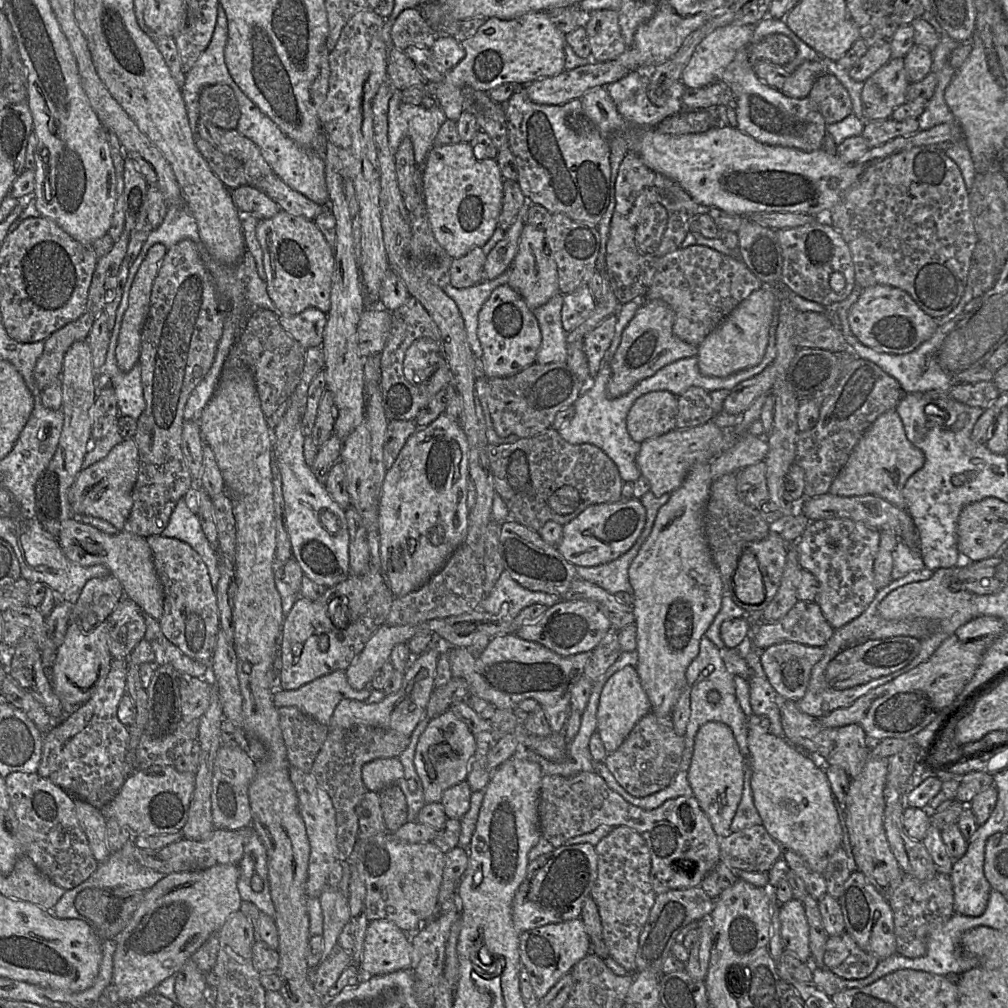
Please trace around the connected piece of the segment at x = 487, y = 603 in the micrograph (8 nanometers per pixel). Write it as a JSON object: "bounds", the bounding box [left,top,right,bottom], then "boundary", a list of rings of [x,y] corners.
{"bounds":[477,569,567,619],"boundary":[[[504,569],[492,591],[480,601],[477,610],[513,619],[530,605],[543,604],[549,608],[559,601],[567,600],[562,600],[557,595],[528,590]]]}

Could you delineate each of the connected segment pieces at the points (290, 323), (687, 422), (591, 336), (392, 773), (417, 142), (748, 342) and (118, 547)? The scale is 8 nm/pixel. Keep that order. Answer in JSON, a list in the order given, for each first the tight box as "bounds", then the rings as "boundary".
[{"bounds":[280,307,327,349],"boundary":[[[310,307],[296,315],[280,315],[281,326],[305,349],[320,347],[323,343],[323,331],[327,323],[327,314]]]},{"bounds":[676,387,715,428],"boundary":[[[690,387],[678,396],[676,428],[699,426],[713,420],[715,413],[710,393],[701,387]]]},{"bounds":[583,314,617,378],"boundary":[[[617,314],[610,315],[583,339],[589,373],[592,378],[597,376],[602,366],[605,353],[610,347],[615,335],[617,321]]]},{"bounds":[362,757,404,793],"boundary":[[[398,757],[375,759],[362,768],[362,779],[367,790],[377,793],[388,785],[396,784],[403,775],[404,768]]]},{"bounds":[388,89,446,167],"boundary":[[[397,89],[388,107],[388,141],[392,154],[397,151],[401,141],[409,137],[415,161],[423,167],[438,130],[446,119],[439,105],[427,109],[422,105],[403,102],[402,92]]]},{"bounds":[698,285,778,377],"boundary":[[[762,285],[741,301],[698,346],[701,374],[726,377],[759,364],[765,354],[773,311],[778,310],[778,289]]]},{"bounds":[57,517,164,621],"boundary":[[[72,517],[62,523],[57,541],[70,561],[82,566],[106,566],[110,573],[120,581],[125,596],[133,600],[145,613],[159,621],[163,613],[164,592],[146,538],[123,530],[109,535]]]}]

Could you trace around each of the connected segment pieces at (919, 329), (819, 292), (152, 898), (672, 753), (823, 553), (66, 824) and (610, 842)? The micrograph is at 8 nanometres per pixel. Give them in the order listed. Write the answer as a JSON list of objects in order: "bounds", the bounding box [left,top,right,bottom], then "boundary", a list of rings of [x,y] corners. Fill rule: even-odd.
[{"bounds":[848,284,938,354],"boundary":[[[880,284],[863,288],[849,310],[848,322],[852,333],[862,344],[890,354],[906,354],[915,350],[938,327],[935,319],[922,311],[907,292]]]},{"bounds":[776,219,856,307],"boundary":[[[826,219],[780,229],[776,233],[783,258],[782,288],[824,307],[830,307],[850,295],[856,285],[852,255],[843,237]],[[834,273],[840,274],[843,279],[840,290],[832,290],[830,287],[830,277]]]},{"bounds":[111,864,242,1001],"boundary":[[[220,864],[199,871],[165,875],[145,891],[130,921],[115,938],[111,984],[120,1000],[131,1001],[153,992],[162,981],[175,975],[213,933],[218,933],[227,918],[240,910],[242,900],[237,889],[238,878],[238,865]]]},{"bounds":[605,711,684,797],"boundary":[[[650,711],[637,722],[618,749],[607,754],[605,764],[628,793],[644,797],[670,784],[679,769],[683,750],[684,737],[675,733],[671,715],[658,717]]]},{"bounds":[796,518,879,630],"boundary":[[[847,518],[811,522],[796,543],[800,566],[812,573],[819,582],[814,602],[820,606],[824,617],[835,630],[858,618],[874,600],[878,592],[874,584],[874,561],[879,544],[878,530]]]},{"bounds":[4,772,99,891],"boundary":[[[13,772],[4,781],[10,803],[5,826],[20,843],[23,855],[29,857],[43,875],[65,891],[83,883],[95,872],[99,863],[93,857],[86,834],[79,823],[73,795],[37,773]]]},{"bounds":[591,826,656,974],"boundary":[[[616,826],[596,845],[597,878],[591,897],[597,904],[603,941],[611,958],[635,974],[640,934],[655,903],[656,893],[650,879],[651,857],[644,838],[628,826]]]}]

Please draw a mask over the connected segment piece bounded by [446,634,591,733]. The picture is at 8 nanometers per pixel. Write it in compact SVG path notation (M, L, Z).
M507 634L491 638L487 648L478 657L474 657L466 647L451 646L448 654L453 677L464 678L469 686L470 695L482 698L497 709L516 710L520 702L534 699L543 708L552 732L561 732L571 710L571 694L576 683L584 675L584 669L591 658L591 651L570 656L561 656L537 642L528 641L516 634Z

